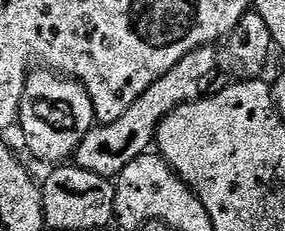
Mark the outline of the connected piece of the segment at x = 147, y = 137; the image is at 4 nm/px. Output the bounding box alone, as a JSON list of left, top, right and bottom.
[73,45,219,179]

